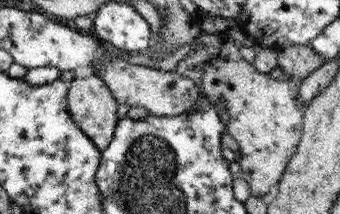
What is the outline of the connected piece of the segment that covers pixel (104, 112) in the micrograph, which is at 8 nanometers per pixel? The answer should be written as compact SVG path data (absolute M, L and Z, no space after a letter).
M95 74L86 78L74 78L69 83L67 106L74 122L93 141L100 151L105 150L113 138L117 120L118 102L100 76Z

